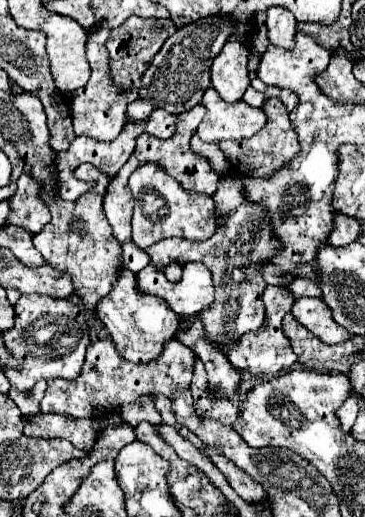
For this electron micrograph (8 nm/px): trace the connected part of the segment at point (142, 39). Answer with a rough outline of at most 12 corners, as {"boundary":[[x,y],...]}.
{"boundary":[[131,16],[105,48],[119,90],[141,88],[153,56],[177,28]]}

